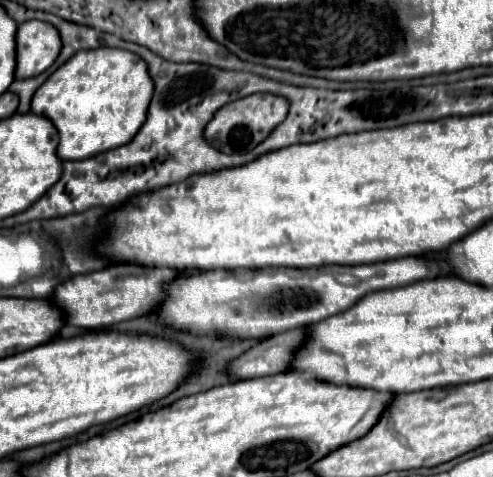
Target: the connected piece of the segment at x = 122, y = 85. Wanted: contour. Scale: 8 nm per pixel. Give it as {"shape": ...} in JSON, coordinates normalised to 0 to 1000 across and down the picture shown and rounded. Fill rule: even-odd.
{"shape":[[[195,101],[162,105],[142,126],[134,126],[77,189],[65,205],[65,235],[93,243],[118,273],[118,331],[122,335],[170,335],[191,323],[227,314],[264,298],[296,252],[296,231],[312,193],[308,164],[300,159],[300,138],[292,126],[276,126],[276,113],[239,101]]]}

